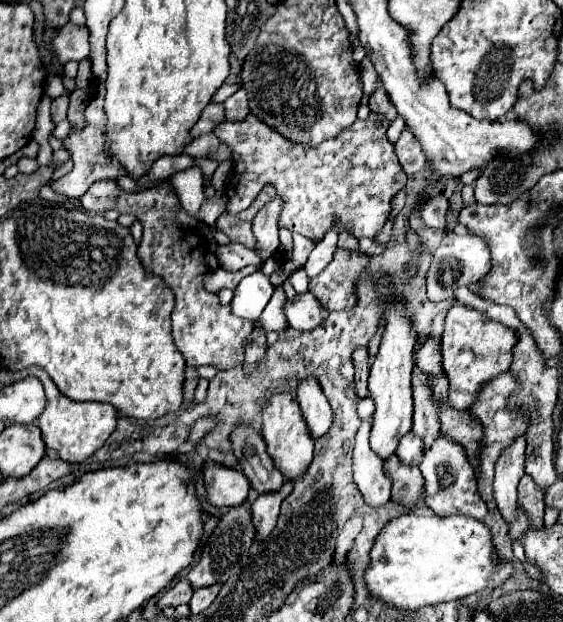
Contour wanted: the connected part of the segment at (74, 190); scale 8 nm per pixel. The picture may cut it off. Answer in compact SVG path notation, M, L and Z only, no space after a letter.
M101 74L99 78L93 80L93 96L89 98L89 106L85 110L85 128L75 130L71 128L69 136L63 138L63 148L71 154L73 160L73 170L69 174L65 174L63 178L59 178L57 182L51 184L51 188L59 194L65 196L73 196L79 198L83 196L91 184L99 182L99 180L107 180L113 182L119 176L119 166L115 166L111 160L105 160L105 152L101 152L101 136L103 136L103 126L105 126L105 112L103 112L103 94L105 94L105 74Z

